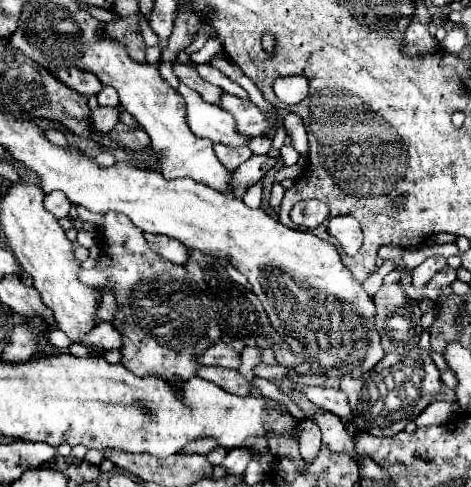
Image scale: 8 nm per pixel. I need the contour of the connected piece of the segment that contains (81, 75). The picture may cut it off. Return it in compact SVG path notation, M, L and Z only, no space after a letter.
M60 68L54 72L54 76L82 96L96 96L102 90L102 82L98 82L94 74L78 68Z

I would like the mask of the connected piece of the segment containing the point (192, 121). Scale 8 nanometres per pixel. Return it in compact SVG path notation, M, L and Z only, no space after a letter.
M180 84L180 96L186 104L186 124L198 138L208 138L216 144L246 146L248 140L234 130L234 118L216 104L204 102L194 90Z

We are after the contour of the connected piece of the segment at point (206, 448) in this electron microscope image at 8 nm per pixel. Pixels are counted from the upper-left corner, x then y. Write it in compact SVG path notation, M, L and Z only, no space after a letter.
M198 438L198 440L192 440L188 442L184 448L182 448L182 454L186 452L192 452L192 454L202 454L206 456L210 450L214 450L218 446L218 442L214 438Z

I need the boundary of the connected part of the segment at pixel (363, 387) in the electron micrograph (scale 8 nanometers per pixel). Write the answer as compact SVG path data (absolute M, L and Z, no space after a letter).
M420 348L386 354L374 370L362 374L362 378L352 378L350 374L340 378L340 390L348 396L358 430L372 436L392 436L404 430L406 424L414 422L416 416L434 400L440 388L440 372L430 354Z

